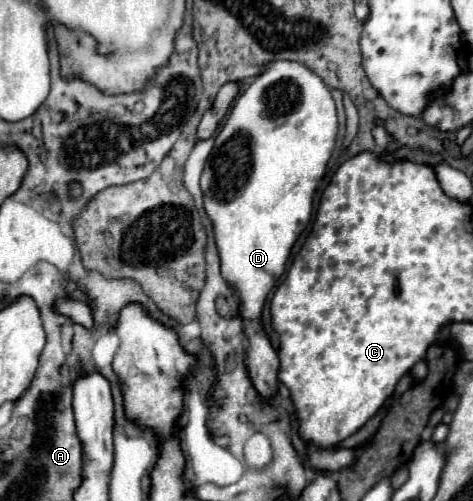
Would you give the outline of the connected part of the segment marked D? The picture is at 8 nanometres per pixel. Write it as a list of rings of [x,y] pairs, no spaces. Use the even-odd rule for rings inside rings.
[[[279,60],[271,62],[263,74],[235,100],[233,110],[215,138],[213,152],[201,176],[205,212],[215,228],[215,242],[221,256],[221,272],[241,298],[241,316],[245,322],[249,378],[265,402],[271,402],[279,386],[279,358],[273,350],[263,324],[261,308],[269,290],[283,276],[293,244],[307,228],[313,210],[317,182],[325,174],[339,132],[335,100],[325,82],[307,66]]]

